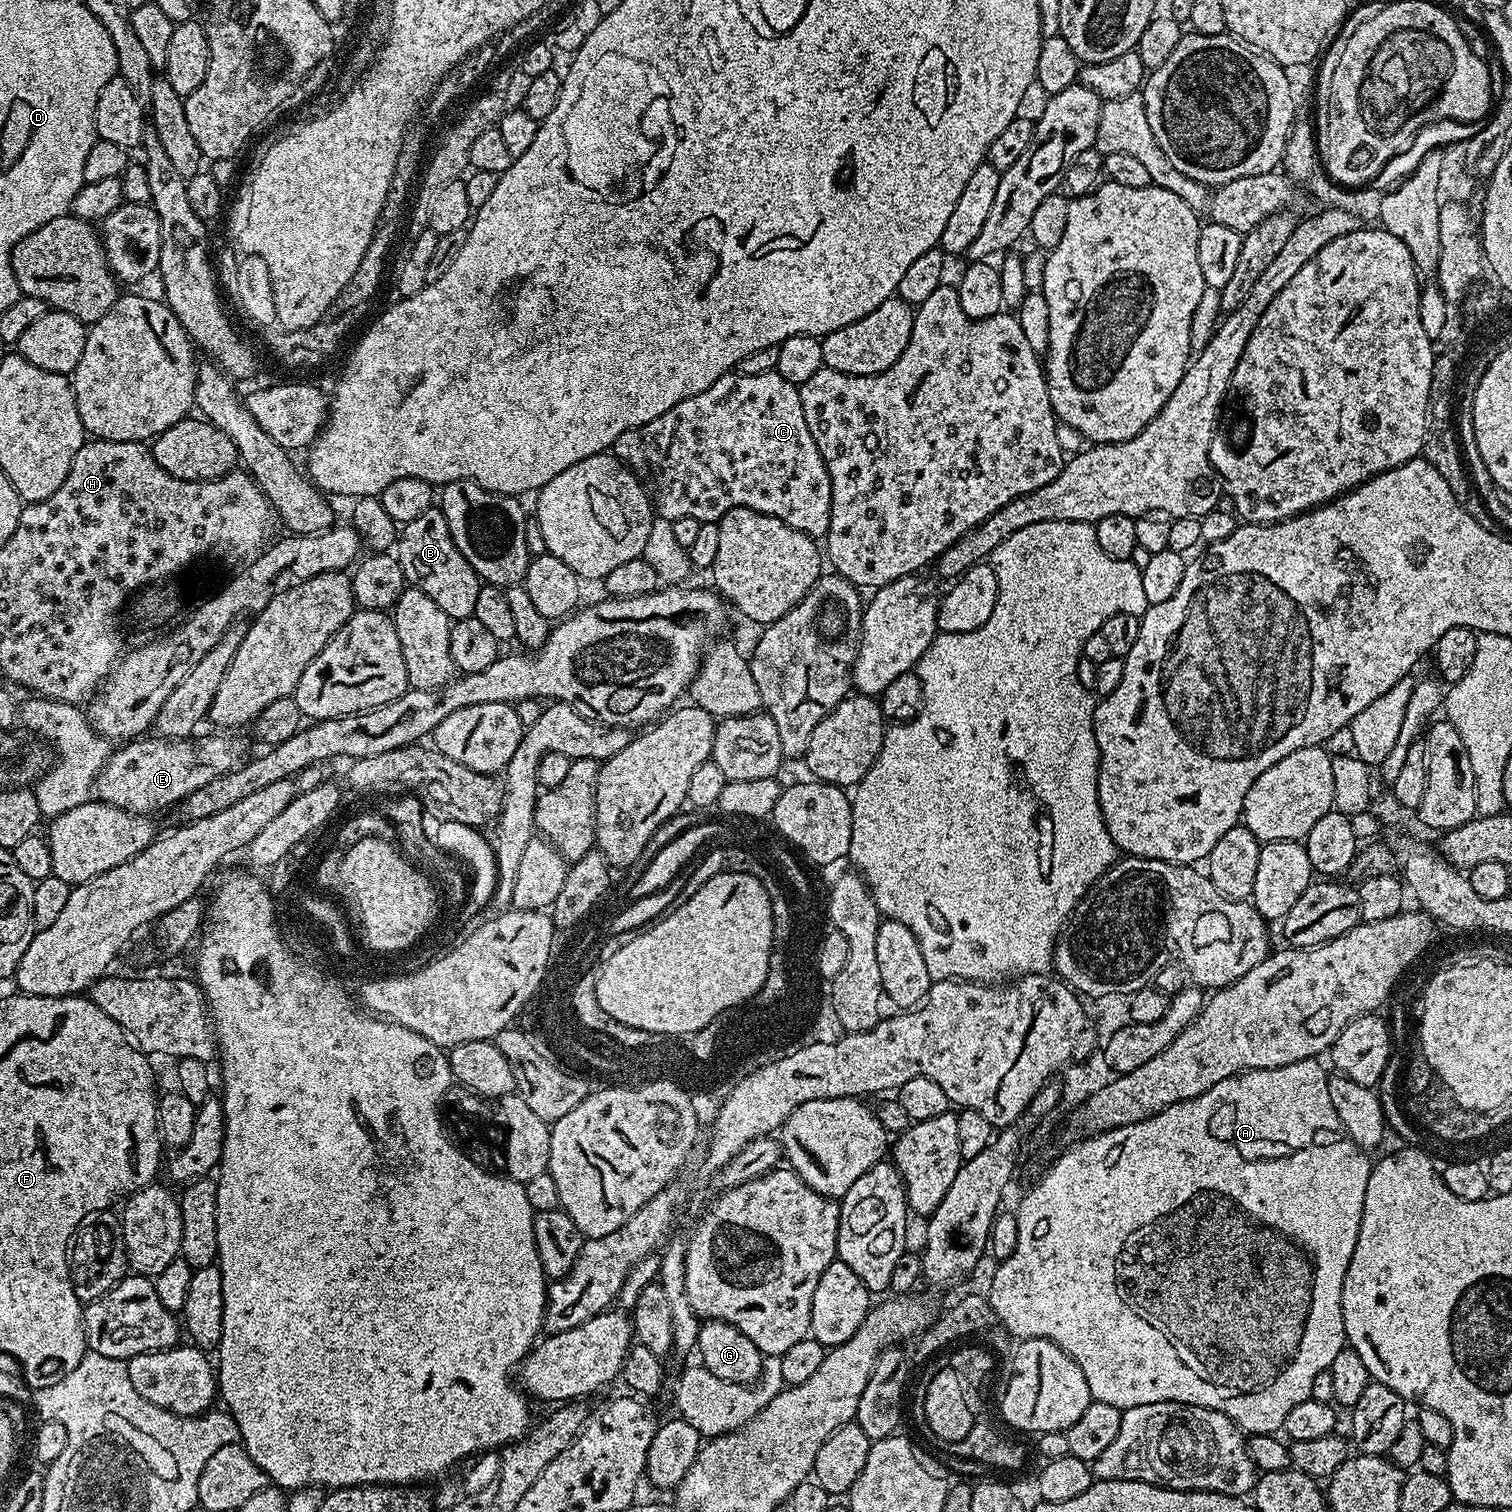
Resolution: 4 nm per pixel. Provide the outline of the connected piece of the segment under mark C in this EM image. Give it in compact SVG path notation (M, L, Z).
M774 370L766 374L728 372L714 386L678 402L654 422L623 432L612 443L610 452L635 474L661 520L698 518L718 522L730 510L749 508L778 518L807 536L827 537L832 501L830 474L810 426L806 426L799 387L786 382Z

